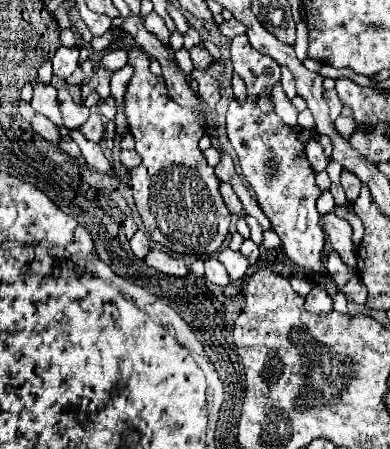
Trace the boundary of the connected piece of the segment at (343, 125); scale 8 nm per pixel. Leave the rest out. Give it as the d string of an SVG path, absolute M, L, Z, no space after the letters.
M339 116L334 122L336 130L346 139L349 140L353 134L356 124L350 117Z

